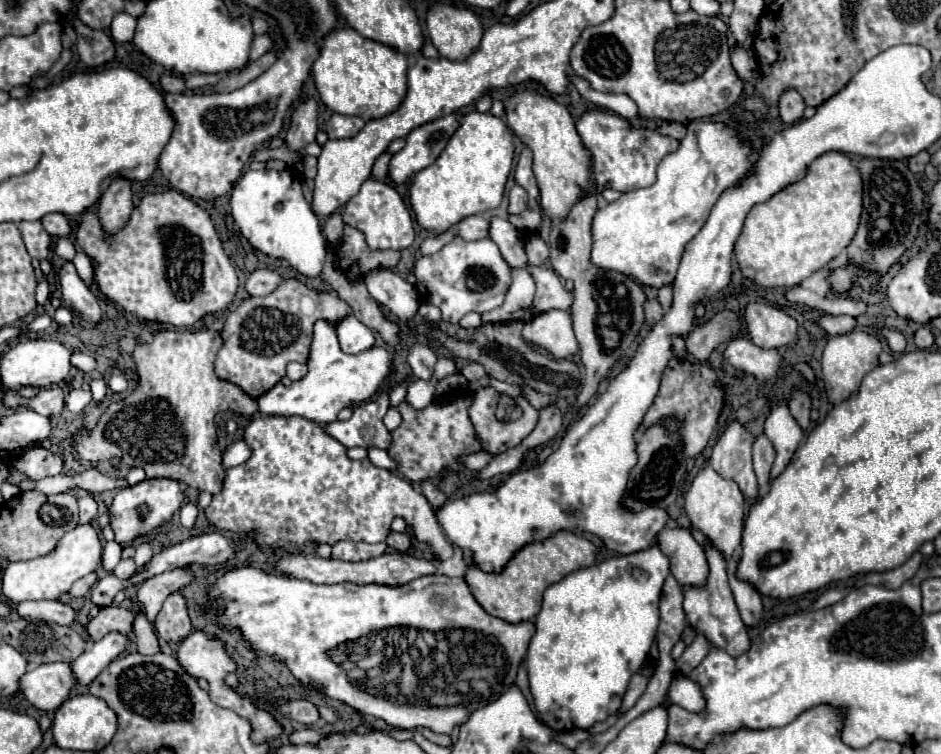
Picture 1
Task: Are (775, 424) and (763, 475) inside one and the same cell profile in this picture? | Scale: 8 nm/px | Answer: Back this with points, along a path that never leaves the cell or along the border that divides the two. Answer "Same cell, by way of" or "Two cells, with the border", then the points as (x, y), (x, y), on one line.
Two cells, with the border (764, 434), (770, 439), (770, 442), (772, 442), (772, 446), (776, 451), (775, 462), (772, 466), (770, 474), (771, 479)

